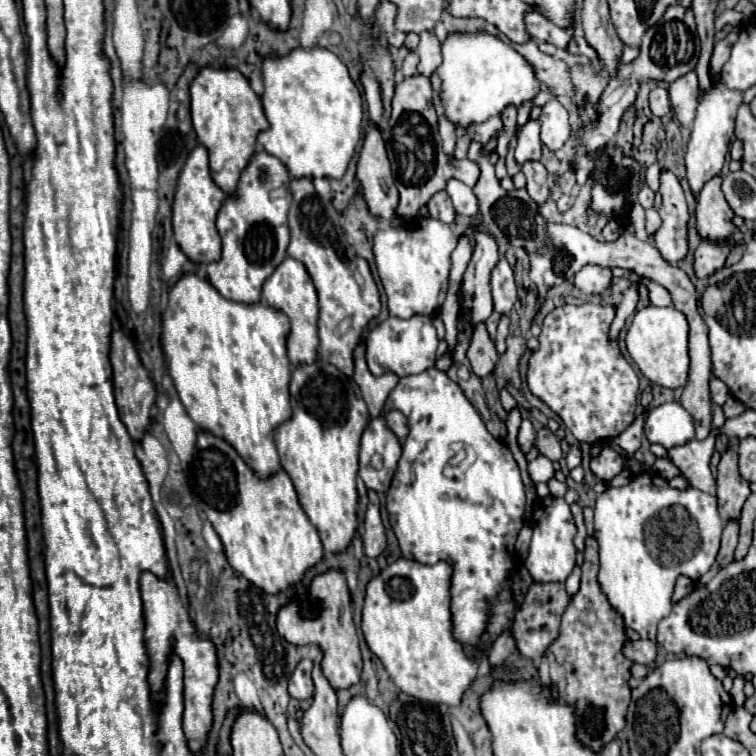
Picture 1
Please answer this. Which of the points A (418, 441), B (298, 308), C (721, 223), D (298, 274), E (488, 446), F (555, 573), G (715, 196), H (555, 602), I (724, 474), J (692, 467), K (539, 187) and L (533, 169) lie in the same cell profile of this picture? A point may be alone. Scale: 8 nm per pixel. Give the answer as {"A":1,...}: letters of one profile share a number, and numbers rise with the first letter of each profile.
{"A":1,"B":2,"C":3,"D":2,"E":1,"F":4,"G":3,"H":5,"I":6,"J":7,"K":8,"L":8}

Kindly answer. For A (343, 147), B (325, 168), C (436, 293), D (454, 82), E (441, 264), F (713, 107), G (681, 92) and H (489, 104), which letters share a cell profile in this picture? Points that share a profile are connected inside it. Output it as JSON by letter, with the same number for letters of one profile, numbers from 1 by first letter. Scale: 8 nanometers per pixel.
{"A":1,"B":1,"C":2,"D":3,"E":2,"F":4,"G":5,"H":3}

